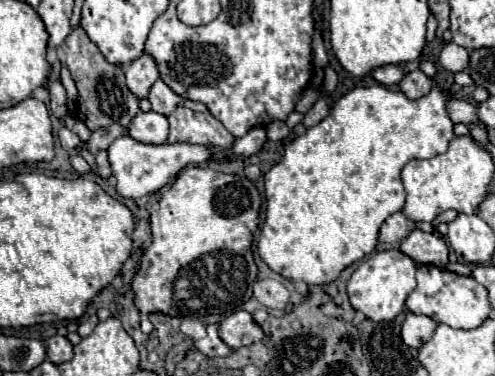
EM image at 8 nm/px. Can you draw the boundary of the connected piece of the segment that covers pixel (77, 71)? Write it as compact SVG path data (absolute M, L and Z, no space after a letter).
M74 29L66 41L58 47L58 59L68 65L72 79L78 89L78 119L90 129L96 131L100 127L108 127L118 123L128 127L130 121L140 113L138 99L130 93L124 79L124 69L118 65L110 65L96 45L86 37L84 29Z

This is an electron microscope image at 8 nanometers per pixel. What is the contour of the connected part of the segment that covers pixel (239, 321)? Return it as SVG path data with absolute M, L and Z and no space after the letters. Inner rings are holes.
M238 311L226 317L218 327L218 335L230 349L252 345L264 337L262 329L254 323L252 315L246 311Z

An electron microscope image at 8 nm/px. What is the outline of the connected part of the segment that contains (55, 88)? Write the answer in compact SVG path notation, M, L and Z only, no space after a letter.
M60 81L50 83L48 85L48 91L50 91L50 109L52 109L52 113L58 119L62 119L66 115L66 111L68 111L66 109L66 91L64 91L62 83Z

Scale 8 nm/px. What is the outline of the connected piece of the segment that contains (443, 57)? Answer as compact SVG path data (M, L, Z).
M446 43L440 53L440 65L452 73L464 71L468 67L468 51L456 43Z

